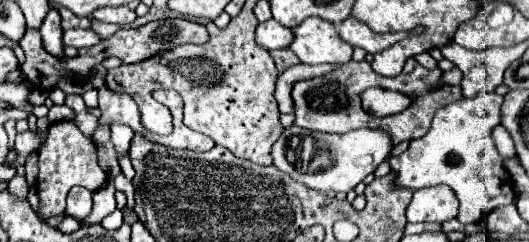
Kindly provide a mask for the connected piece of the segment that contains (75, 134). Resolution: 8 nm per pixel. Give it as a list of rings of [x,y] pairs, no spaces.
[[[55,122],[49,128],[49,138],[39,152],[39,174],[37,174],[37,192],[41,198],[43,216],[59,216],[65,210],[65,198],[69,188],[83,186],[87,190],[97,190],[107,182],[107,172],[97,164],[97,148],[93,138],[85,138],[79,128],[67,122]]]

